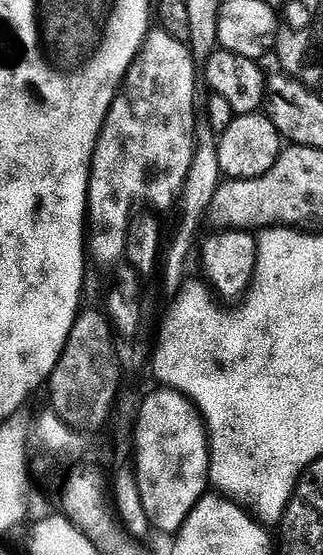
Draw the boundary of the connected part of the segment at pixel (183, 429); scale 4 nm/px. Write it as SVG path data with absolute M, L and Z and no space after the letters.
M157 388L157 391L155 391L154 394L149 394L146 396L146 398L144 396L140 399L140 414L137 417L137 423L135 425L135 443L136 442L137 442L137 466L135 465L135 473L136 473L136 477L137 477L139 496L142 498L143 508L146 509L146 514L149 517L149 523L152 526L152 529L154 531L159 532L159 530L162 530L163 533L169 534L169 536L175 536L181 530L181 525L185 523L185 521L187 520L187 516L195 508L195 504L197 503L197 501L199 501L199 499L205 497L205 495L207 493L207 487L210 485L210 480L209 480L209 451L210 451L209 435L205 429L204 421L203 421L197 407L194 406L193 403L190 402L189 399L186 398L184 394L180 394L178 390L174 390L172 388Z

